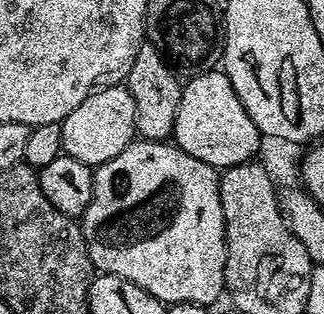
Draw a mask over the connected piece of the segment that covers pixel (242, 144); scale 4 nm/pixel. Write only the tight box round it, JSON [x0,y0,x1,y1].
[172,67,262,171]

